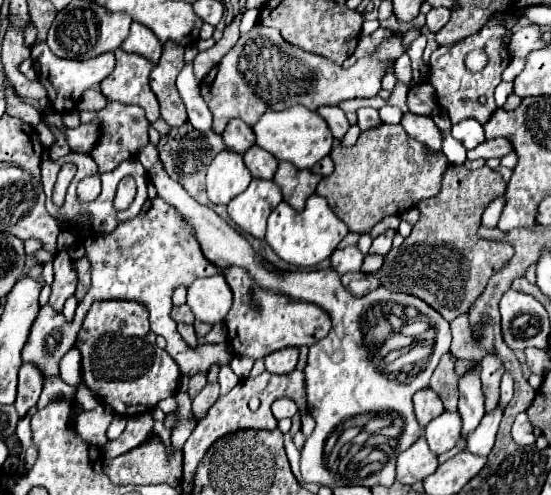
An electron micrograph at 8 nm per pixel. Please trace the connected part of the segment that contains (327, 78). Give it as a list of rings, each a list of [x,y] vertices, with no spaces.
[[[254,25],[254,29],[238,39],[238,43],[224,55],[200,83],[200,95],[208,103],[214,123],[212,129],[222,133],[226,123],[232,117],[242,119],[248,125],[254,125],[260,115],[274,109],[290,109],[294,105],[304,105],[310,111],[316,111],[322,105],[338,105],[346,99],[366,99],[374,97],[380,91],[380,79],[390,69],[386,63],[402,55],[400,37],[394,31],[390,41],[384,41],[372,57],[358,59],[354,67],[342,69],[340,65],[302,51],[282,39],[278,29]]]

